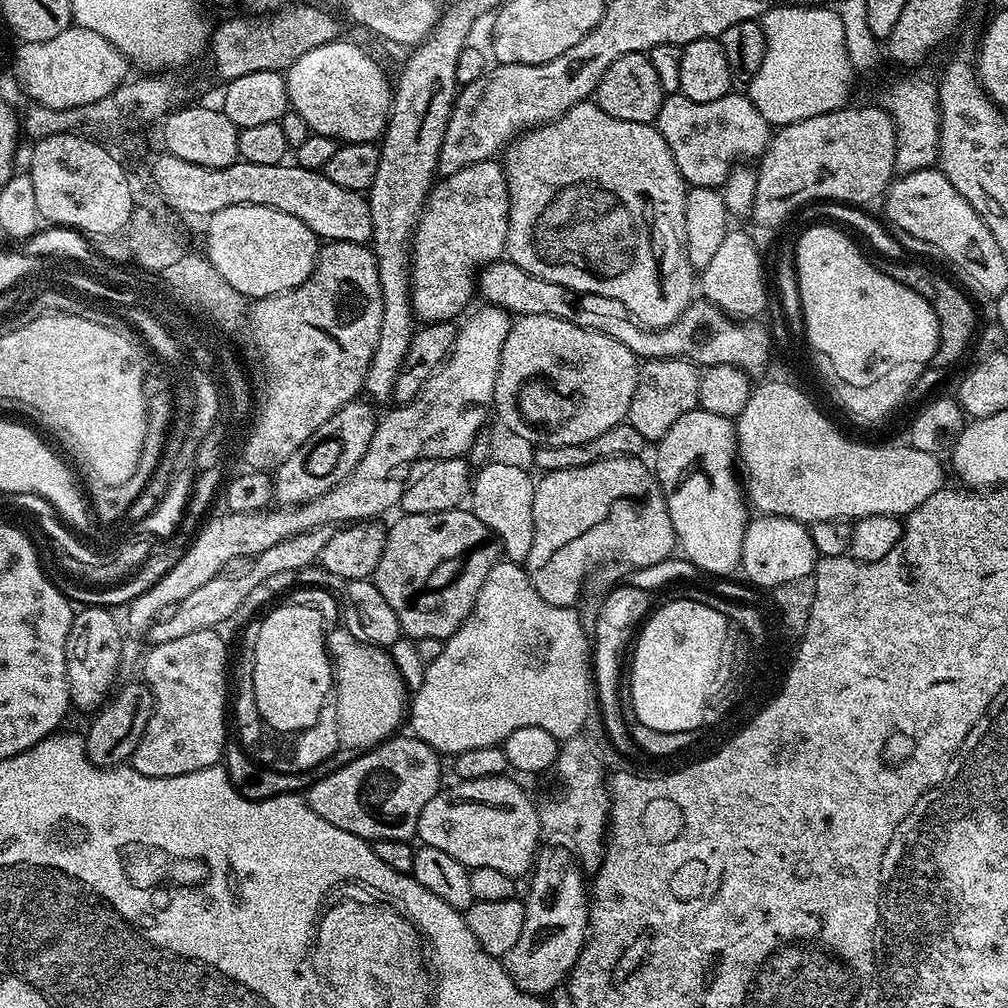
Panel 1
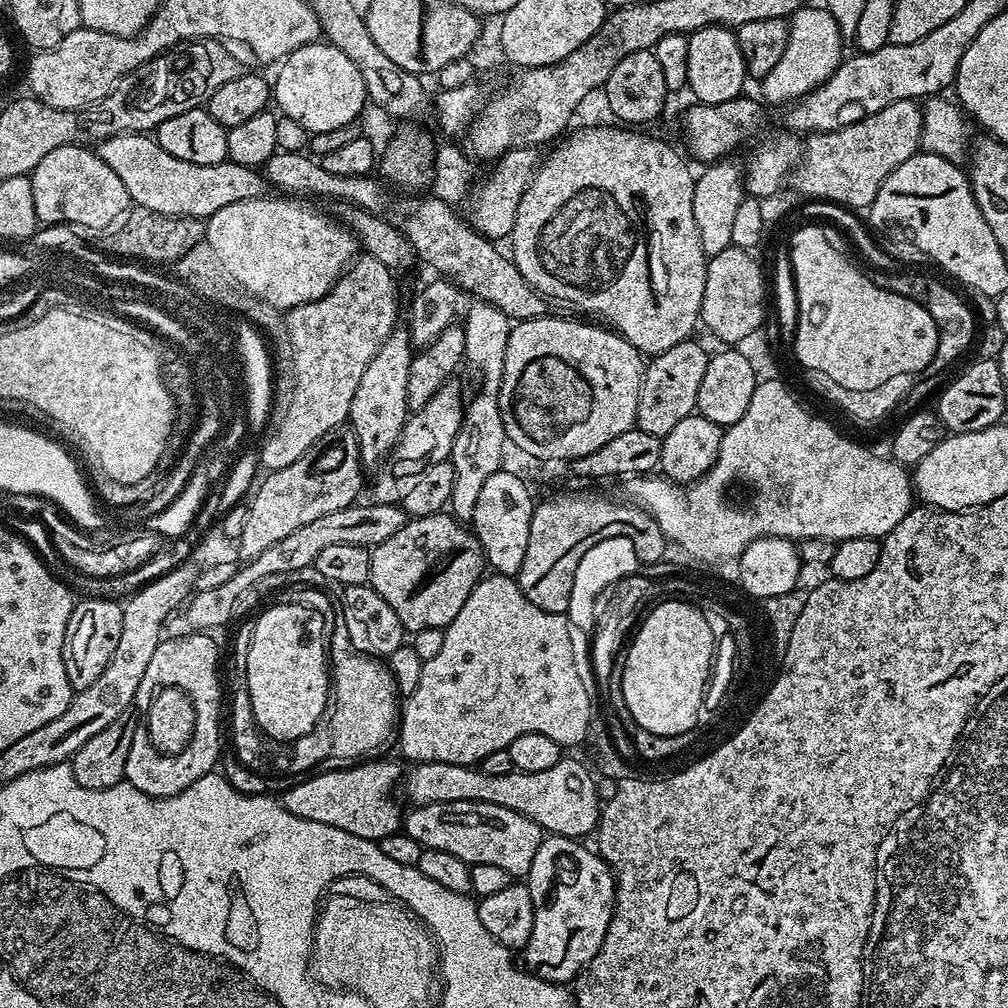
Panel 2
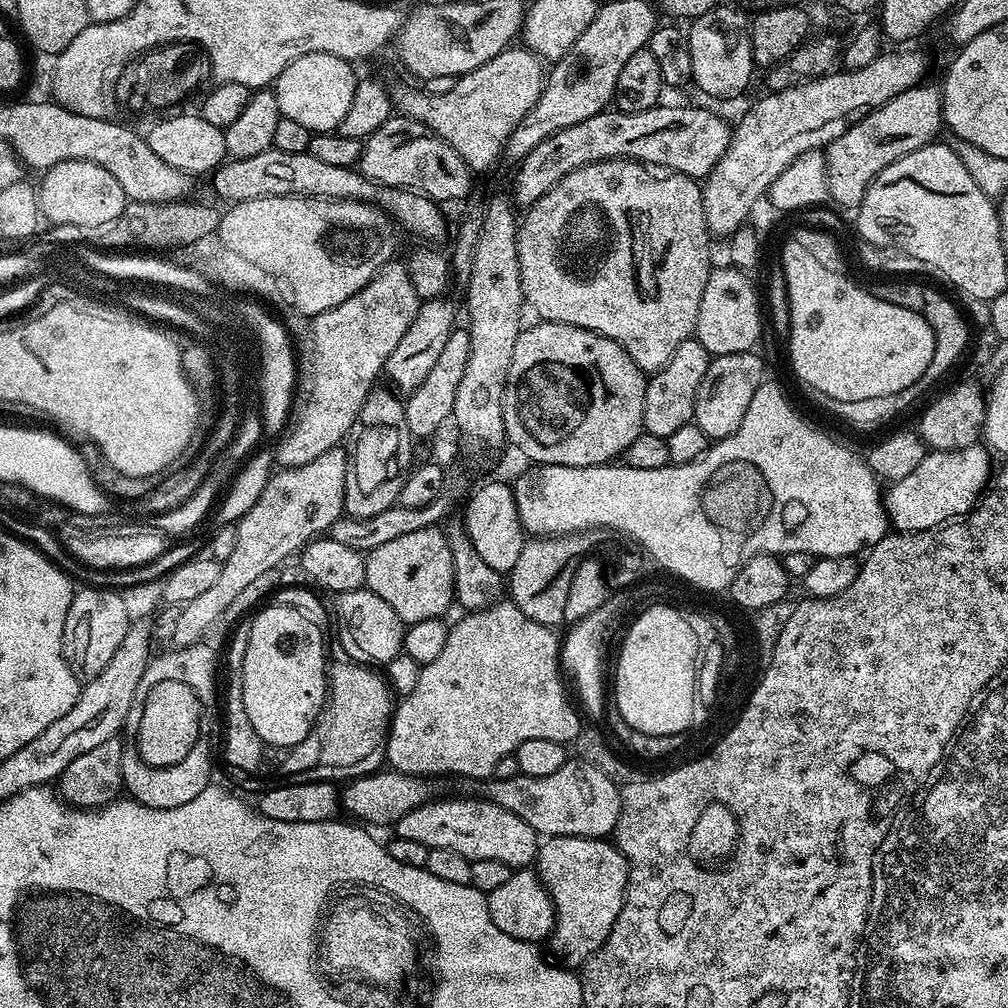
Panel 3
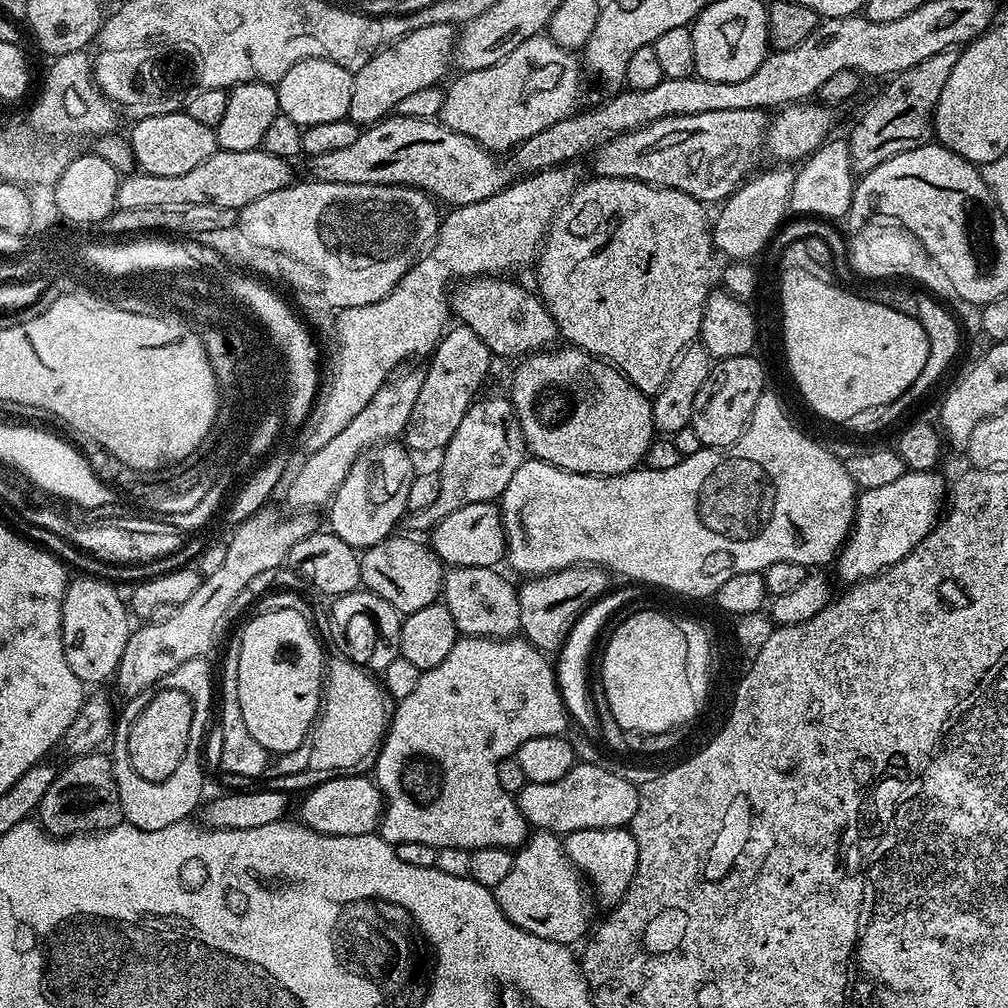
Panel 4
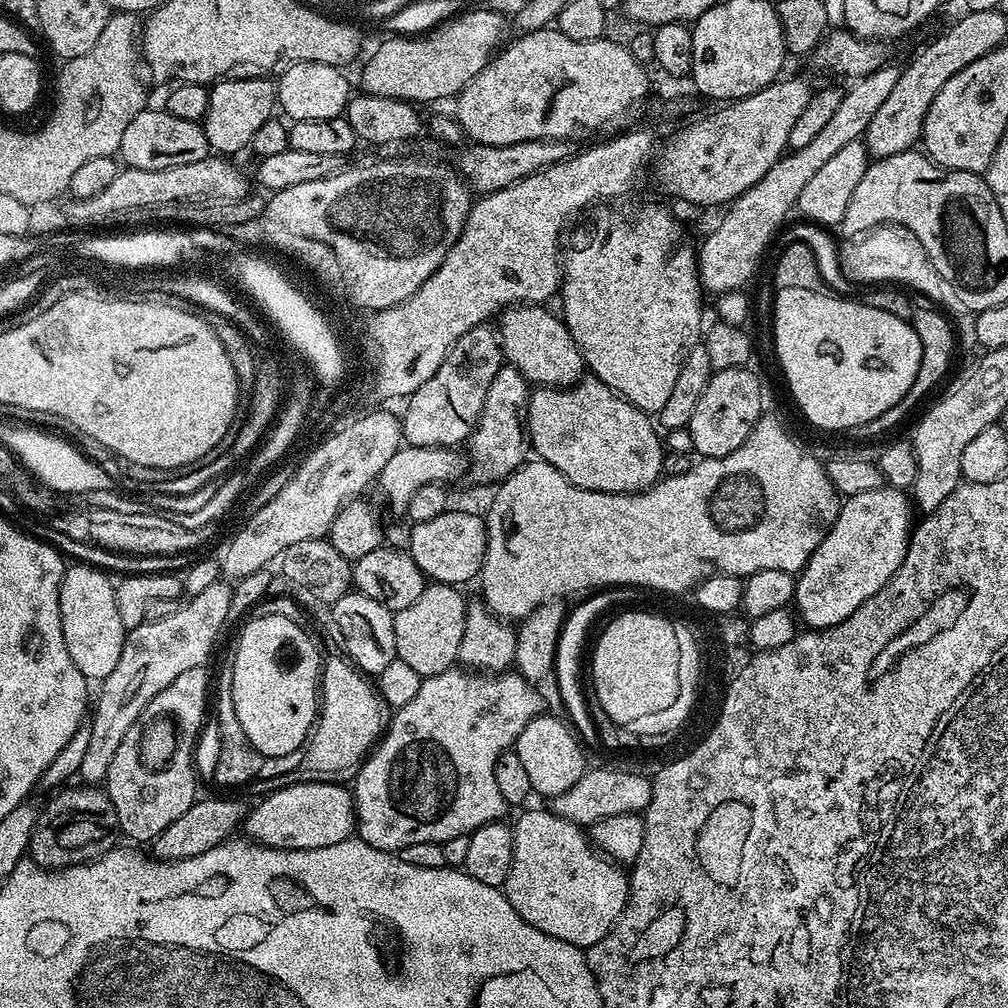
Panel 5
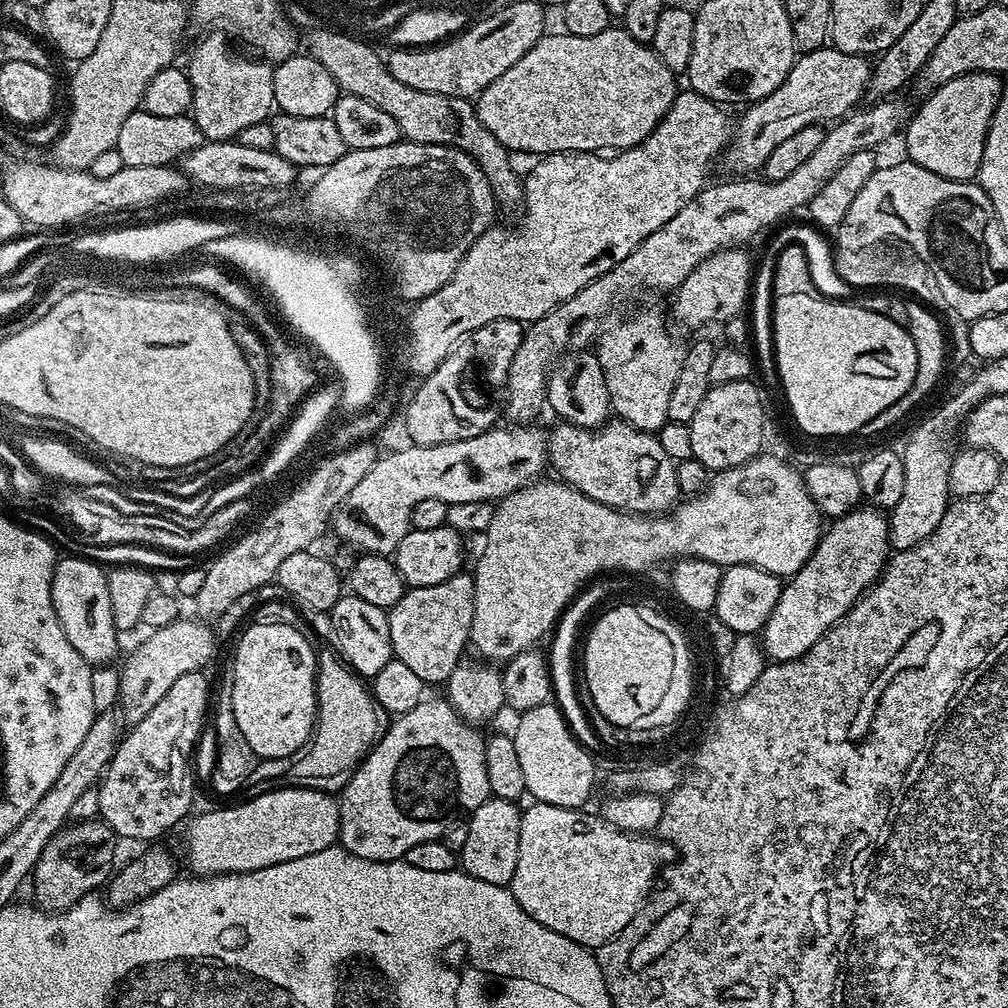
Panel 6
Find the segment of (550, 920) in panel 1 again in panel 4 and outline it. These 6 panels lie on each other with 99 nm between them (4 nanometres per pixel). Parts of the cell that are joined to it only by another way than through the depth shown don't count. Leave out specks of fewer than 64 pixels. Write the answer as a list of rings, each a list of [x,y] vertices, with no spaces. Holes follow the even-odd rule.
[[[587,828],[586,830],[574,830],[563,837],[564,852],[568,861],[576,867],[581,877],[596,891],[600,900],[605,900],[608,906],[615,905],[626,894],[630,882],[636,877],[638,866],[638,842],[634,842],[634,834],[627,828]]]

